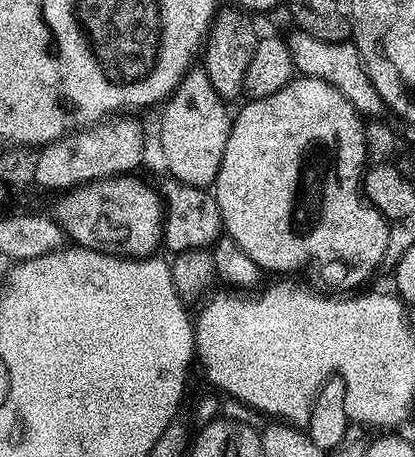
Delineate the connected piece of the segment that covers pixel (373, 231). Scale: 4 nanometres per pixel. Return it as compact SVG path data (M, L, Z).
M296 75L281 90L277 90L277 94L256 100L248 99L246 103L240 112L234 113L229 142L225 142L225 158L221 158L219 173L213 185L213 195L219 207L219 219L226 235L231 236L241 246L241 250L245 250L245 254L249 254L249 258L257 262L261 270L267 271L268 268L271 272L279 272L275 274L291 274L294 273L291 272L294 268L299 268L310 260L315 260L316 265L322 266L326 260L335 260L335 256L351 256L351 260L363 260L363 264L355 264L355 268L351 268L351 280L355 280L355 276L362 276L367 280L372 275L371 271L385 260L389 234L388 221L364 196L363 179L365 165L369 160L369 149L364 132L365 124L360 113L356 112L354 106L336 88L329 86L329 82L301 75Z

